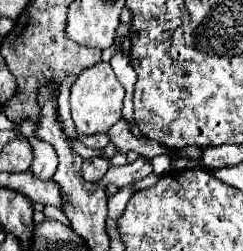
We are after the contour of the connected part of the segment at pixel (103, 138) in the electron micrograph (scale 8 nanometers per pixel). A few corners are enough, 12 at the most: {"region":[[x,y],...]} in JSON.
{"region":[[107,133],[93,137],[79,135],[89,149],[103,149],[109,143]]}

